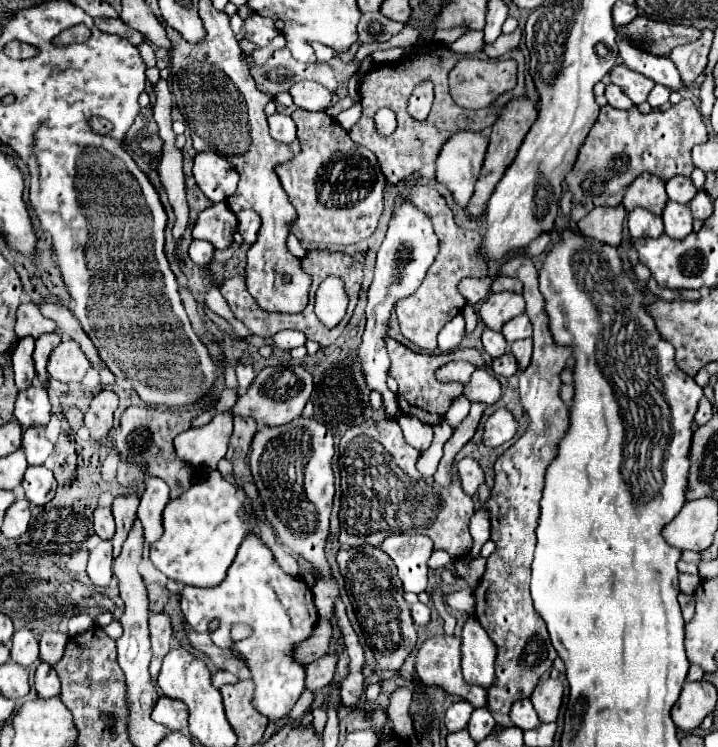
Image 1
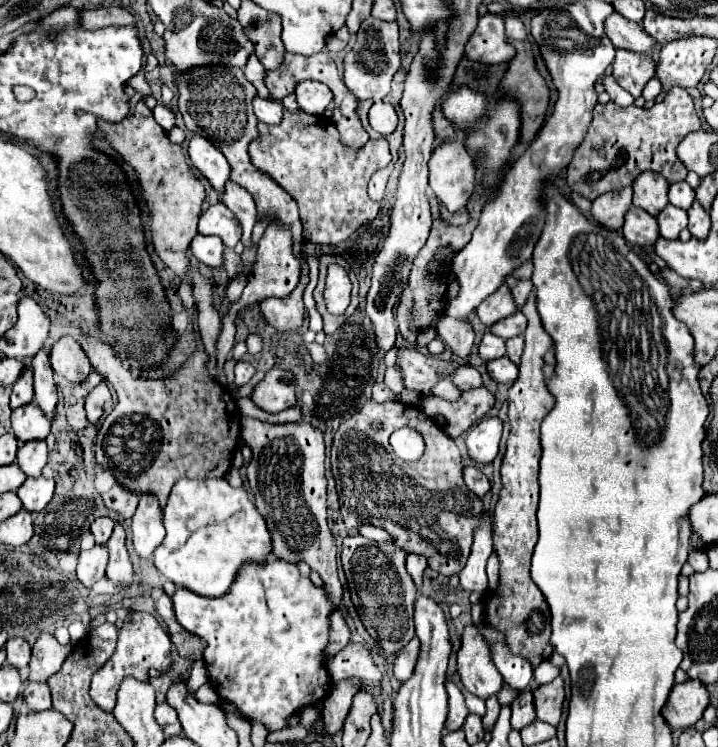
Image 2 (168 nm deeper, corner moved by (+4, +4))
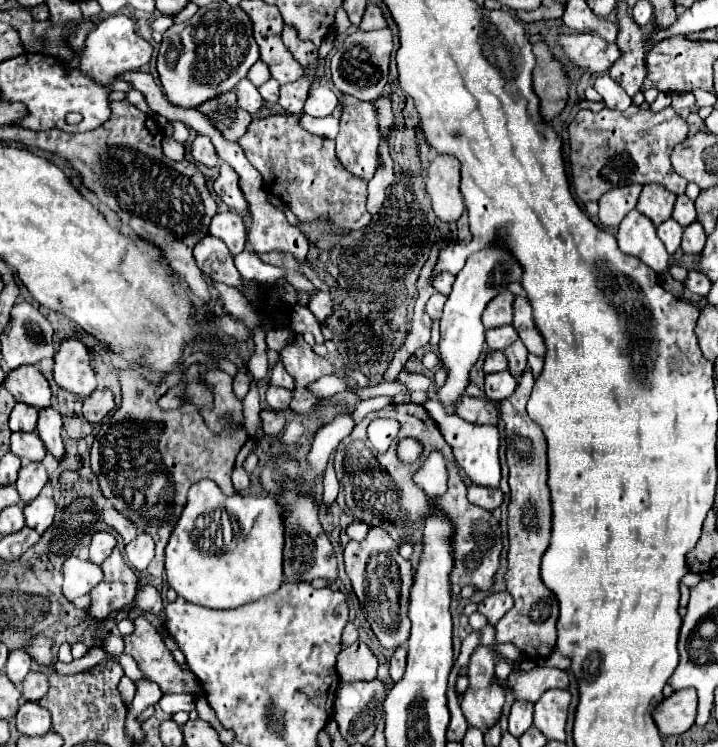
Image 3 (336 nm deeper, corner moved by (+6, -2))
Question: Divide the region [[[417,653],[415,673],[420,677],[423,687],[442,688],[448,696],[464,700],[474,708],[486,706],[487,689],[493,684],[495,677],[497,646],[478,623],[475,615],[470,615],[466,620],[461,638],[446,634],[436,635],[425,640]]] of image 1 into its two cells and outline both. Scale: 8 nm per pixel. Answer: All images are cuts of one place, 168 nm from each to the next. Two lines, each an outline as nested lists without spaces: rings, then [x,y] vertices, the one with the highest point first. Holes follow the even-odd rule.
[[[475,615],[466,620],[461,635],[461,672],[468,684],[488,689],[494,682],[497,646]]]
[[[446,634],[443,636],[436,635],[425,640],[417,653],[415,657],[415,673],[420,677],[423,687],[435,686],[436,688],[442,688],[448,696],[456,700],[464,700],[474,708],[486,706],[487,689],[464,681],[461,672],[461,638]]]

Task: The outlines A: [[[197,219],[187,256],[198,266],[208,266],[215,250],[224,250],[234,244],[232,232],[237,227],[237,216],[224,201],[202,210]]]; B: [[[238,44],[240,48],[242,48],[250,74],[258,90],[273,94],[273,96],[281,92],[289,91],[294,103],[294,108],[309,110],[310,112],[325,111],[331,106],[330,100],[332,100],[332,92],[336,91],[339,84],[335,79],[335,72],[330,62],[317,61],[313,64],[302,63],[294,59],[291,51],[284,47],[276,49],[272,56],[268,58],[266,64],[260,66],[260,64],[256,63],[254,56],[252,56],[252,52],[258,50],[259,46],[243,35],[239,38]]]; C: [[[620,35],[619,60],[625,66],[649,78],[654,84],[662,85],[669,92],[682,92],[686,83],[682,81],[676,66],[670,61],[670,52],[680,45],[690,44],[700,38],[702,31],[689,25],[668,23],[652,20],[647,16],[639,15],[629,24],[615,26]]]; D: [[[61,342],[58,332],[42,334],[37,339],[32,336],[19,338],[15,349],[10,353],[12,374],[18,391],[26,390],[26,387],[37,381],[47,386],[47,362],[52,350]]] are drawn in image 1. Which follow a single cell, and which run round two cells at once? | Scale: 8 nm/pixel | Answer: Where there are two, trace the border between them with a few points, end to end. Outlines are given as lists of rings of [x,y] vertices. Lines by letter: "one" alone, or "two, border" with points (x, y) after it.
A: two, border (193, 240), (207, 241), (215, 249)
B: two, border (289, 90), (295, 82), (308, 79), (321, 83), (331, 92)
C: two, border (620, 37), (624, 36), (637, 49), (653, 55), (668, 57)
D: two, border (35, 339), (32, 359), (37, 380)

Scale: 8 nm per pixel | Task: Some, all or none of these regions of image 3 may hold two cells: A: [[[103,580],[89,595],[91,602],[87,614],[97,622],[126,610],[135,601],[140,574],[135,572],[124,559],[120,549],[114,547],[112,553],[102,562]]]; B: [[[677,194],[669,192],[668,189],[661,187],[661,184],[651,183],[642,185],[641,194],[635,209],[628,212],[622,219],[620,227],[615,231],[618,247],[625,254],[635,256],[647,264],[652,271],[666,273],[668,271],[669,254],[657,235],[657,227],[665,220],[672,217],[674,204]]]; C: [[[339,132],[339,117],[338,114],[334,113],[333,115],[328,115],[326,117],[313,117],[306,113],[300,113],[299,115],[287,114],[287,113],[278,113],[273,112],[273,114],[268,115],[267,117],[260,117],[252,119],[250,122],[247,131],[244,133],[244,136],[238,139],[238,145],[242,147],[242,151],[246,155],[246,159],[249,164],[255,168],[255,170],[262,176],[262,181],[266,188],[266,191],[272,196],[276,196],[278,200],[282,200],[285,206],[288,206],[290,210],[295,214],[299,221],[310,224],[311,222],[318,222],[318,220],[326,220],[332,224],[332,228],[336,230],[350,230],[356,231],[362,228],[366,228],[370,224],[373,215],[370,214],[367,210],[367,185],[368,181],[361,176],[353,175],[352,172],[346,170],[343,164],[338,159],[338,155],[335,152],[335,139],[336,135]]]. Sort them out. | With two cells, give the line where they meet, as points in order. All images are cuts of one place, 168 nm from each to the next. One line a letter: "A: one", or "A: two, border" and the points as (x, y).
A: one
B: two, border (634, 209), (643, 213), (656, 227)
C: two, border (299, 115), (297, 121), (302, 128), (310, 133), (334, 139)

